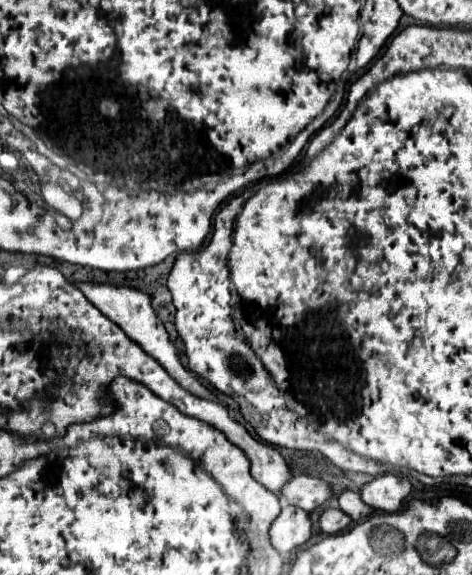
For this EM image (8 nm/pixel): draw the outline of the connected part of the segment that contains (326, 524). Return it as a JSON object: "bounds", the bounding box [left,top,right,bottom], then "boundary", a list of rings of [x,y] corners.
{"bounds":[320,508,352,534],"boundary":[[[326,508],[320,516],[320,528],[326,534],[338,534],[342,530],[346,530],[352,524],[350,516],[342,514],[342,510],[338,508]]]}

